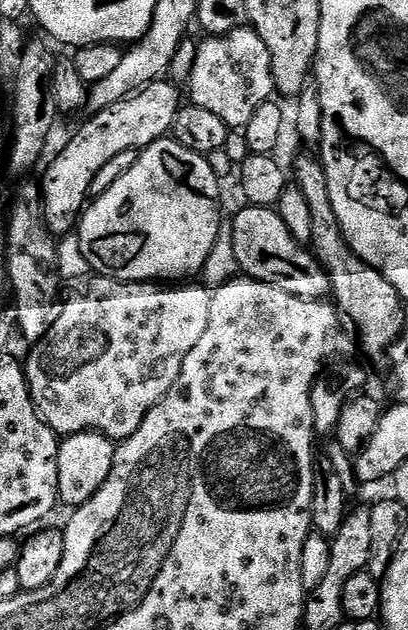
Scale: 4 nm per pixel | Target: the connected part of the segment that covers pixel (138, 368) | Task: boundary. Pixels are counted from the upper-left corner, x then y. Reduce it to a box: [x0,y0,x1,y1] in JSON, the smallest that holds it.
[25,275,211,443]

